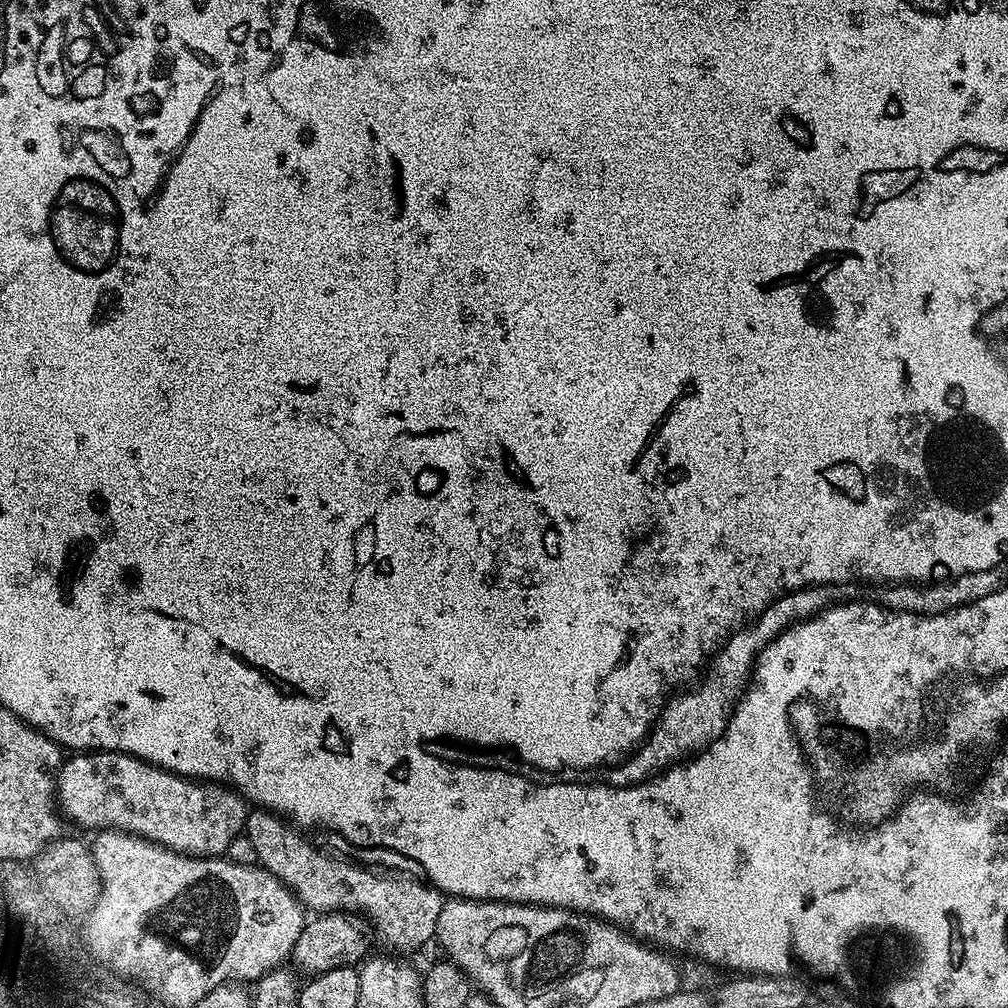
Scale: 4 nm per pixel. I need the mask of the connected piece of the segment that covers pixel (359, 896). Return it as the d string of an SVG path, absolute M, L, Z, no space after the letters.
M271 810L249 811L243 835L248 836L254 846L259 867L277 876L296 895L305 909L316 914L359 914L372 925L379 943L381 940L382 943L397 948L392 950L400 954L408 954L404 952L412 952L435 937L438 914L442 914L445 897L431 883L423 879L403 880L396 876L400 874L385 874L359 863L339 864L326 853L319 852L304 837L307 835L301 829Z

